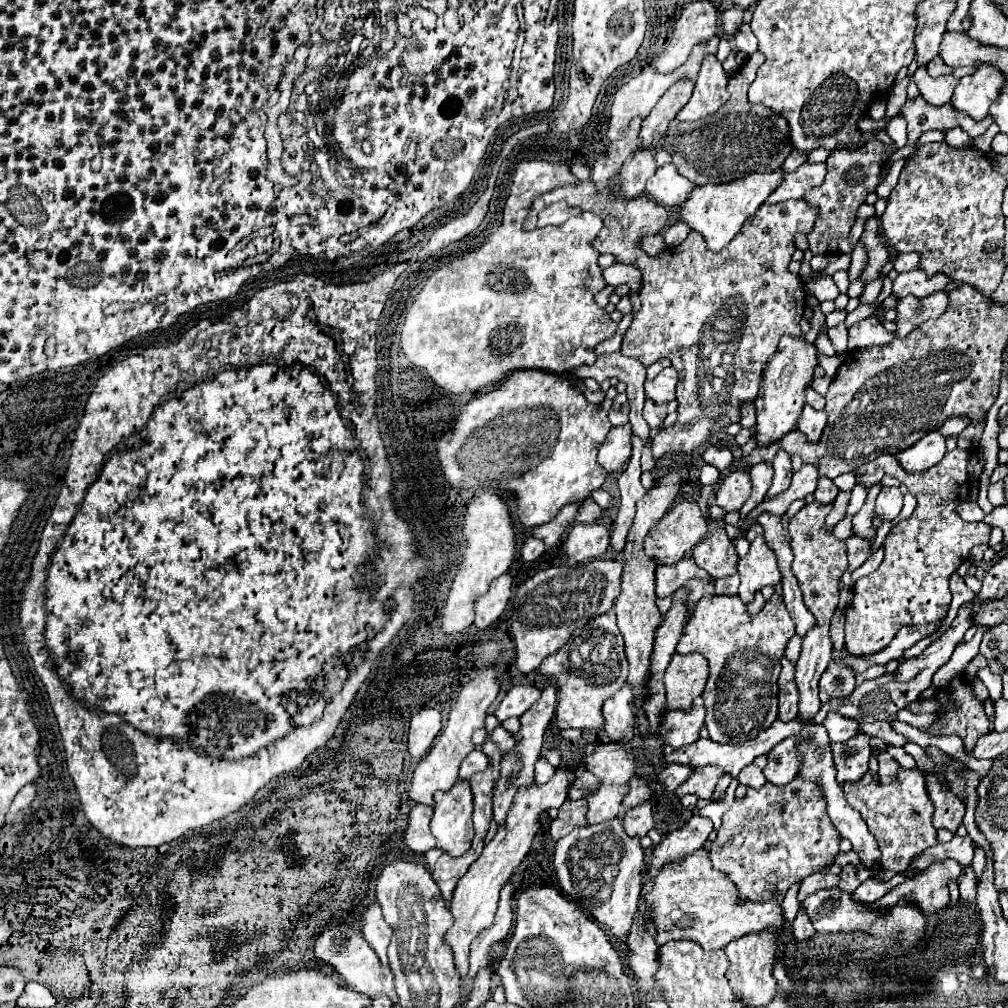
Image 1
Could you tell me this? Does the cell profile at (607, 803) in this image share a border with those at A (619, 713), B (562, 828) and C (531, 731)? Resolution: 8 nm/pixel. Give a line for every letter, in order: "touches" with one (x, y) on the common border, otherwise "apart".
A: touches (620, 742)
B: touches (586, 812)
C: apart

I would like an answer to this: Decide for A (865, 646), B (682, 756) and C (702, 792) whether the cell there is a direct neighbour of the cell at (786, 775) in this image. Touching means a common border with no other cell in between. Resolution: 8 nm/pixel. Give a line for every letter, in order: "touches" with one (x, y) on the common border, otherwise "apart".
A: apart
B: touches (781, 741)
C: apart

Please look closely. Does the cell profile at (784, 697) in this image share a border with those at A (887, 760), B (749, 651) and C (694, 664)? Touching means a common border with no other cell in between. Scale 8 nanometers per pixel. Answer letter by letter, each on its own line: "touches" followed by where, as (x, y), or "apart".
A: apart
B: touches (777, 698)
C: apart

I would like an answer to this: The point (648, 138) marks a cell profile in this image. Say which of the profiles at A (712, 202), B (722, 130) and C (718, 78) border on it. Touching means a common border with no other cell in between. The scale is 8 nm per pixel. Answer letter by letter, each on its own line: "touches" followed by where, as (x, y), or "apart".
A: apart
B: touches (664, 132)
C: touches (687, 101)

